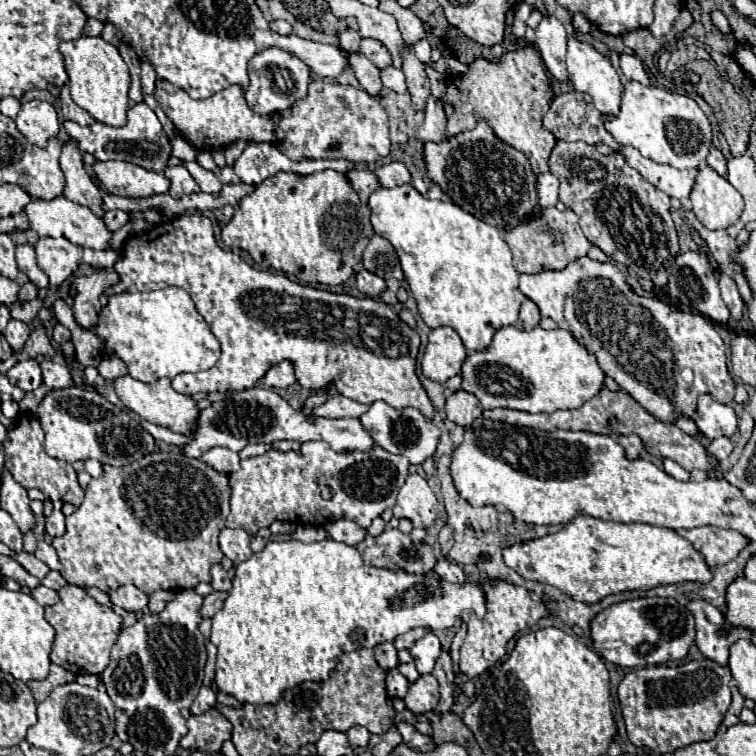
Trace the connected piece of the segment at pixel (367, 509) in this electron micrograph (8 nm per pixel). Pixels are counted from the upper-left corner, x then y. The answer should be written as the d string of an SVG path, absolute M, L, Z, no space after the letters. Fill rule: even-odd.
M306 441L300 451L270 449L260 457L244 459L240 469L230 475L232 511L226 525L244 529L250 537L270 527L272 521L322 525L322 521L350 519L366 529L374 517L394 507L408 467L404 455L392 455L378 445L368 453L336 453L322 441Z

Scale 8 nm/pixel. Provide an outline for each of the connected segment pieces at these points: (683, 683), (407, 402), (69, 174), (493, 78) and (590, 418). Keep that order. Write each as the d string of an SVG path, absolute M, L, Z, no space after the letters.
M710 659L688 661L678 667L650 665L630 671L618 685L618 699L626 731L636 747L672 753L694 741L708 741L730 707L730 669Z
M184 213L174 221L170 219L168 223L154 225L150 231L142 235L132 235L124 245L122 261L118 261L114 269L120 275L120 281L118 285L102 293L100 297L102 305L106 305L106 297L112 293L154 291L154 289L162 289L162 285L176 285L190 293L190 297L196 303L196 309L200 311L200 315L206 319L212 333L220 341L222 355L212 369L200 373L182 373L176 379L172 379L172 387L178 393L196 395L200 391L226 393L230 389L231 391L250 389L264 377L264 373L272 365L290 359L294 363L298 383L306 389L322 389L330 381L334 381L336 391L354 401L366 405L374 401L386 401L394 409L414 407L426 419L434 417L432 401L416 375L416 355L420 347L420 337L384 301L370 299L370 297L338 295L324 289L314 289L308 285L294 283L286 275L276 271L254 269L238 253L224 251L216 243L212 221L200 213L194 215Z
M68 139L62 145L62 155L60 155L60 167L64 171L66 177L66 187L64 187L64 197L90 207L98 217L104 215L102 211L102 197L98 187L92 183L90 175L84 169L84 161L82 161L82 149L78 147L78 143L74 143L74 139Z
M522 43L516 51L504 53L498 61L488 61L484 57L474 59L466 73L446 77L446 85L446 93L440 101L448 119L448 137L472 129L474 123L484 117L504 143L530 159L536 175L548 171L548 157L556 145L556 137L542 127L542 119L554 99L554 91L546 77L540 53L532 43Z
M606 387L590 401L586 401L580 409L572 409L572 411L556 411L556 413L524 413L524 411L514 411L514 409L490 409L484 411L486 419L494 419L494 421L502 421L502 423L510 423L510 425L518 425L518 427L534 427L534 429L542 429L542 431L556 431L556 429L572 429L572 431L592 431L592 433L620 433L620 435L628 435L628 433L636 433L642 441L644 447L650 455L656 457L670 457L676 463L680 463L686 471L708 471L708 455L704 451L704 447L690 437L688 433L680 431L676 425L672 423L662 423L658 419L654 419L644 407L640 407L626 391L618 391L612 393Z

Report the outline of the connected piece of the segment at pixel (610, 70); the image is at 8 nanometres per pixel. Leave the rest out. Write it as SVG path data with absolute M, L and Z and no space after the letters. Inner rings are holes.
M570 37L568 39L568 59L566 59L566 63L568 63L568 75L570 75L570 81L572 81L574 89L582 91L582 93L588 93L594 99L594 105L602 113L604 121L612 119L620 109L622 83L620 83L620 77L618 77L616 69L610 63L610 59L604 57L602 53L598 53L590 43L584 43L584 41L578 41L578 39Z

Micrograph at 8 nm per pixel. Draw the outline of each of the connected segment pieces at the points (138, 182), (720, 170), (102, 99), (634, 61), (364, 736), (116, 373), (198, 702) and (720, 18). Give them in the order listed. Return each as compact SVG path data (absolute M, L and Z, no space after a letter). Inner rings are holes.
M96 161L94 173L108 193L120 197L150 197L170 189L170 179L164 173L146 171L126 161Z
M712 147L710 149L710 155L708 155L708 159L706 159L706 163L718 173L718 175L722 175L722 177L726 177L726 157L722 155L722 151L720 149L716 149L716 147Z
M82 35L80 39L62 43L60 51L64 55L66 73L70 77L68 85L70 85L74 103L86 109L96 121L112 127L122 127L126 123L126 111L128 111L130 73L118 49L108 41L104 41L102 37Z
M620 55L620 69L626 75L626 79L634 79L634 81L640 81L642 85L650 85L644 65L636 55Z
M360 725L350 727L350 731L348 731L346 735L348 735L352 747L366 747L366 745L368 745L368 739L370 739L368 729L366 729L366 727L360 727Z
M102 359L100 365L98 365L98 373L108 379L108 381L114 381L122 375L126 375L126 365L120 361L120 359Z
M202 687L200 693L198 693L198 697L192 703L192 713L200 715L200 713L212 709L214 705L216 705L216 693L212 691L212 687Z
M712 9L712 11L710 11L710 17L712 17L712 23L714 23L722 33L730 33L730 31L732 31L730 25L728 25L728 19L722 15L720 9Z

